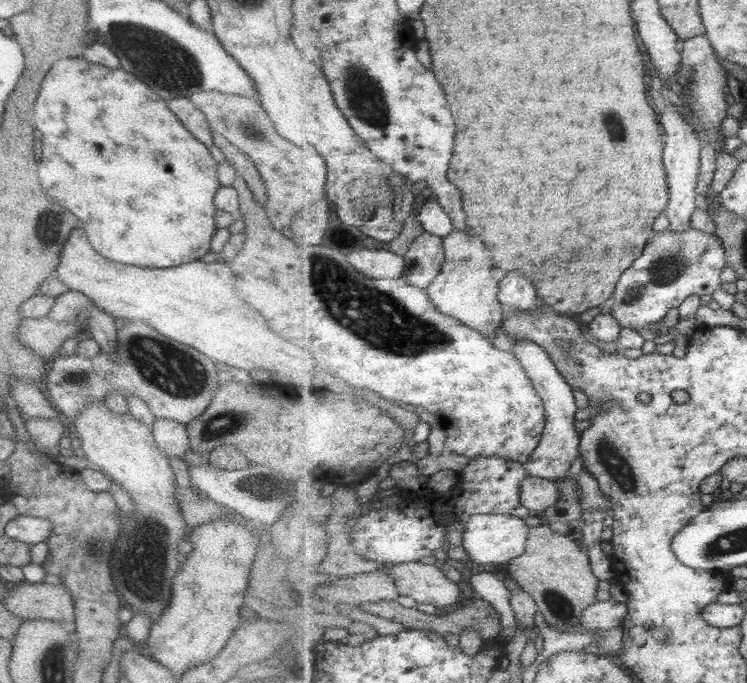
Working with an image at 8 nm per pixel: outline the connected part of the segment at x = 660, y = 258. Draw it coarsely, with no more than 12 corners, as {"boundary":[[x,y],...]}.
{"boundary":[[655,232],[621,276],[622,328],[661,325],[728,266],[716,233]]}

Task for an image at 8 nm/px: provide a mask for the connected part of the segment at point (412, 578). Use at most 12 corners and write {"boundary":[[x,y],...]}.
{"boundary":[[437,566],[384,568],[402,596],[436,608],[458,604],[461,590]]}

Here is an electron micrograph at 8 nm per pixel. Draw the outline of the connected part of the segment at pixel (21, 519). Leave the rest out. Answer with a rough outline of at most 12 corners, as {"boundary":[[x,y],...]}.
{"boundary":[[17,515],[3,535],[24,544],[44,542],[49,519]]}

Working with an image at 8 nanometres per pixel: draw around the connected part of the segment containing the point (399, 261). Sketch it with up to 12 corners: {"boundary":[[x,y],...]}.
{"boundary":[[386,248],[347,252],[374,279],[401,279],[405,257]]}

